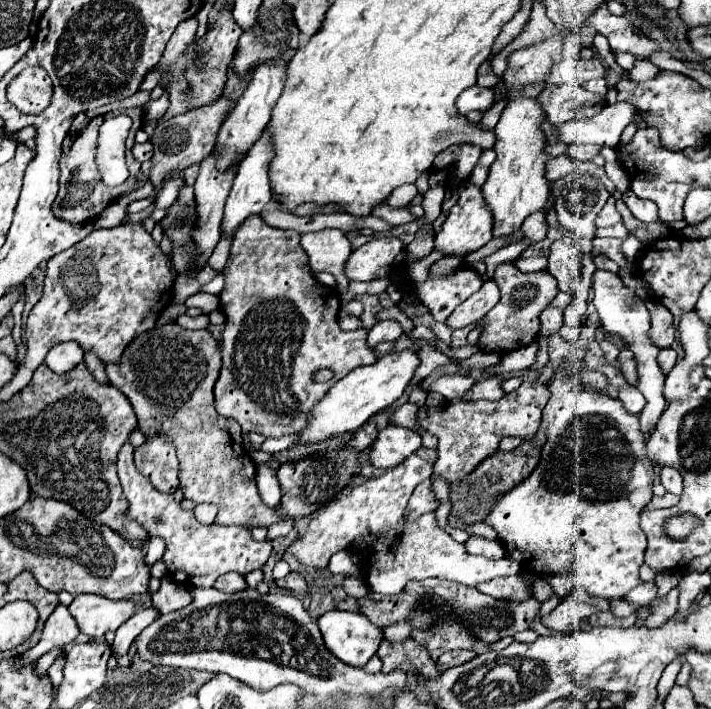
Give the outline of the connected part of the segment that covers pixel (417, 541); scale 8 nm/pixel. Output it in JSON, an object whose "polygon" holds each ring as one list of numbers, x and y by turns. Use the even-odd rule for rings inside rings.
{"polygon":[[412,454,402,464,392,470,386,470,380,478,370,478,360,486,354,486,350,494,341,494,320,508,316,516,310,518,308,532,302,540,296,540,288,552,294,554,302,564,308,566,328,566,328,560,334,552,354,548,362,556,366,582,374,592,380,594,400,594,400,590,410,580,424,578,444,578,454,580,464,586,476,586,494,578,514,576,522,568,510,558,488,560,484,556,472,556,464,550,464,544,458,544,444,532,434,512,424,514,416,522,408,524,402,520,408,498,412,496,412,484,418,484,420,478,430,478,432,464],[388,530,388,536,378,540,378,532]]}

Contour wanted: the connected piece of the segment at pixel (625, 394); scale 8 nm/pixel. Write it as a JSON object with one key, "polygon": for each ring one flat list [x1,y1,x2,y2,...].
{"polygon":[[622,386,618,388,620,390,620,400,624,404,624,408,630,412,630,414,640,414,640,410,644,408,644,396,634,388,634,386]]}

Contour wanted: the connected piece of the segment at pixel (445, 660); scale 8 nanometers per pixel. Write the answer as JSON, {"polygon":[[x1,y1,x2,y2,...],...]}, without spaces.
{"polygon":[[452,650,452,652,444,652,440,658,438,658,438,664,442,668,454,668,454,666,460,666,468,660,472,660,476,656,474,650]]}

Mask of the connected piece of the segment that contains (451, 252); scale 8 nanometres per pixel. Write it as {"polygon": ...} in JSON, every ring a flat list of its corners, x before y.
{"polygon":[[470,178,464,182,464,186,460,186,460,200,456,202,456,206,450,210,446,222,442,224,440,232,436,234,436,248,442,250,446,256,462,256,468,252,474,252,478,248,482,248,490,238,492,238,492,212,486,206,482,188,476,186]]}

